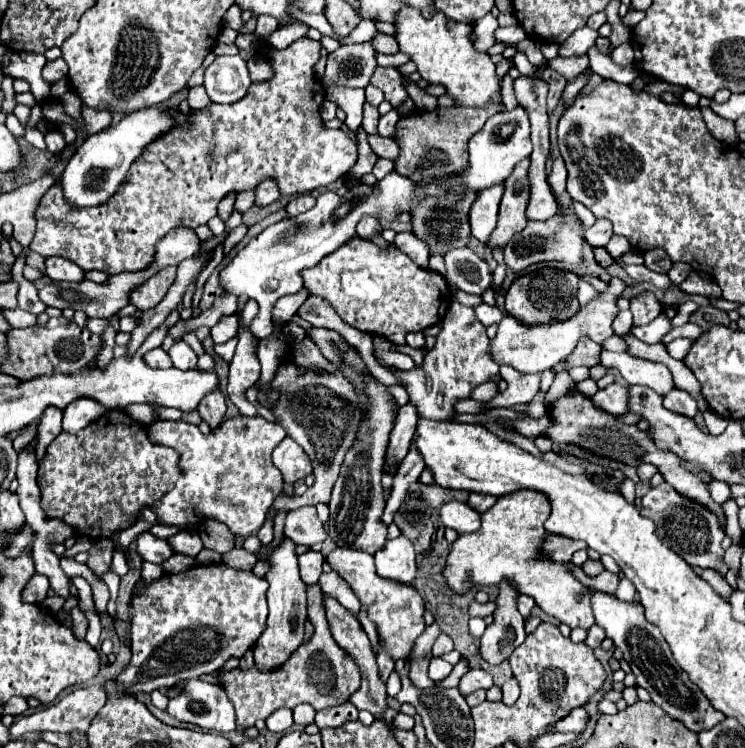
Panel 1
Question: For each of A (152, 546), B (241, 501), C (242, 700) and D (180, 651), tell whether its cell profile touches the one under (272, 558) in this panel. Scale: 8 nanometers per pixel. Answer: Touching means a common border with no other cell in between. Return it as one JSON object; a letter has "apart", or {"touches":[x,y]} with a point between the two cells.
{"A":"apart","B":"apart","C":{"touches":[281,665]},"D":{"touches":[268,611]}}

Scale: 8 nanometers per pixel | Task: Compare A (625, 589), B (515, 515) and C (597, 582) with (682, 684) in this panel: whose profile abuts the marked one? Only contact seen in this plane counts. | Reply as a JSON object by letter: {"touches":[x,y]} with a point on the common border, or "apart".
{"A":{"touches":[622,599]},"B":{"touches":[590,604]},"C":{"touches":[600,590]}}

